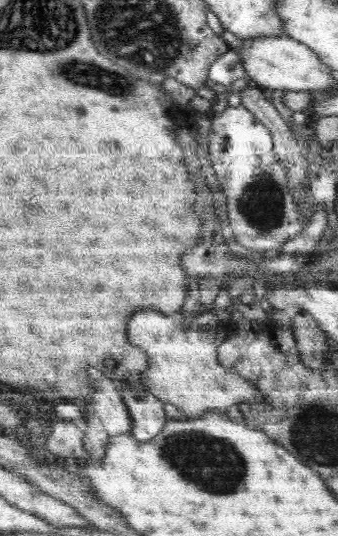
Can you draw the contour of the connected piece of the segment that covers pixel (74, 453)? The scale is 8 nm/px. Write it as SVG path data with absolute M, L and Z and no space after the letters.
M58 417L53 419L52 423L51 433L45 437L46 450L43 449L49 459L53 460L58 456L89 459L88 451L82 444L82 439L85 438L83 427Z

